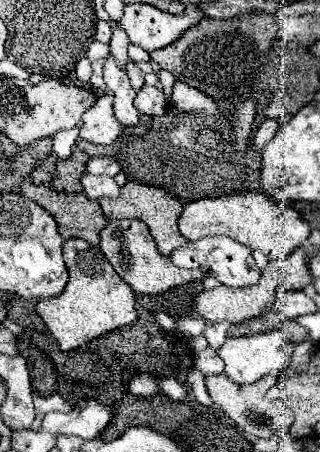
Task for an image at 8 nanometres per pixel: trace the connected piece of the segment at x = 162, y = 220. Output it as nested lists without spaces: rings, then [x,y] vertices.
[[[129,181],[127,185],[121,187],[121,195],[117,199],[107,199],[107,197],[101,197],[101,209],[139,209],[139,215],[137,219],[143,219],[157,243],[157,251],[161,255],[169,255],[173,249],[177,247],[183,247],[187,243],[187,239],[179,233],[177,229],[177,219],[183,211],[183,205],[171,197],[167,191],[159,189],[159,187],[151,187],[151,185],[143,185],[143,183],[135,183],[135,181]]]

